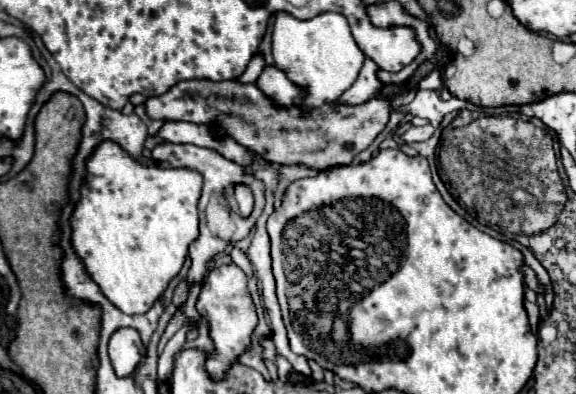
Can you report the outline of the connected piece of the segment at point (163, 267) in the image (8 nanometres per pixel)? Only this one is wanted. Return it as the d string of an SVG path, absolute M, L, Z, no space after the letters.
M102 142L96 152L88 158L88 178L86 184L82 186L82 200L78 202L74 214L72 214L72 244L76 248L76 252L80 254L80 258L84 260L84 266L88 266L88 274L92 274L92 280L100 286L100 290L104 292L104 296L116 306L120 308L124 314L144 314L152 308L152 304L160 298L160 294L166 290L168 282L180 272L184 258L188 254L188 242L192 242L192 238L196 238L198 234L198 198L200 198L200 190L202 190L202 178L198 172L194 170L186 170L186 168L158 168L158 166L144 166L136 160L132 160L128 154L124 154L120 150L118 144L114 142Z

